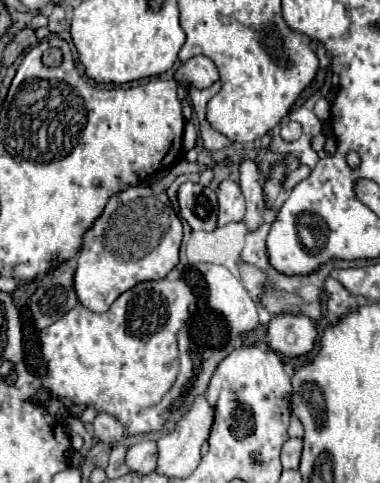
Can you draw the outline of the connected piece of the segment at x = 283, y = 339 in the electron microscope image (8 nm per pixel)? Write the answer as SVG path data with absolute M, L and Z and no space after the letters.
M278 314L268 324L270 348L286 356L304 356L314 348L318 332L308 316Z

